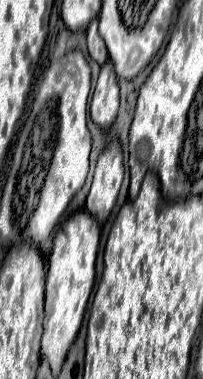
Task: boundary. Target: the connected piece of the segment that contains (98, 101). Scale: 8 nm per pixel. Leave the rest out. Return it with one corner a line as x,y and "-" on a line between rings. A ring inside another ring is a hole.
107,61
101,67
95,91
93,91
93,99
91,99
91,119
93,123
97,123
103,129
109,129
111,123
117,117
117,109
119,109
119,85
115,79
115,71
113,71
113,63

